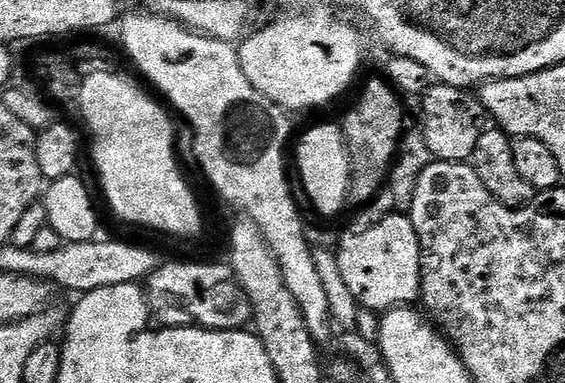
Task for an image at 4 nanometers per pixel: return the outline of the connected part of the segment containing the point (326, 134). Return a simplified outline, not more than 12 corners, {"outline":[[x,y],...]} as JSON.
{"outline":[[339,125],[295,143],[300,182],[332,218],[349,205],[352,161]]}

